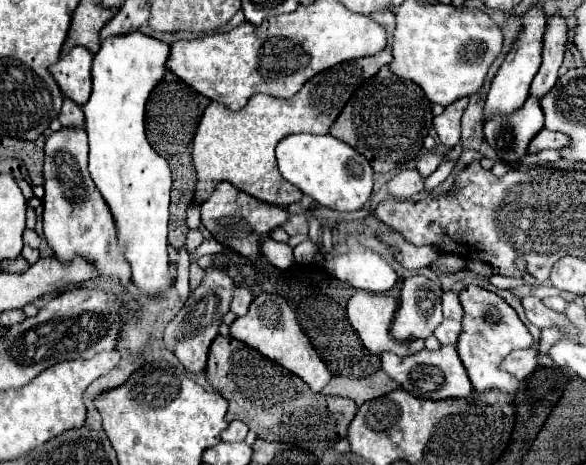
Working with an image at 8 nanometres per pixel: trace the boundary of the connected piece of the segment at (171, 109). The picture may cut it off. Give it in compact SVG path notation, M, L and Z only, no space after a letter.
M169 69L159 85L153 89L153 95L147 101L147 139L153 149L165 157L173 169L173 189L171 189L171 221L169 221L169 241L173 247L181 247L185 241L187 225L185 225L185 211L193 203L195 185L197 185L197 171L191 161L191 145L197 123L211 101L175 77Z

